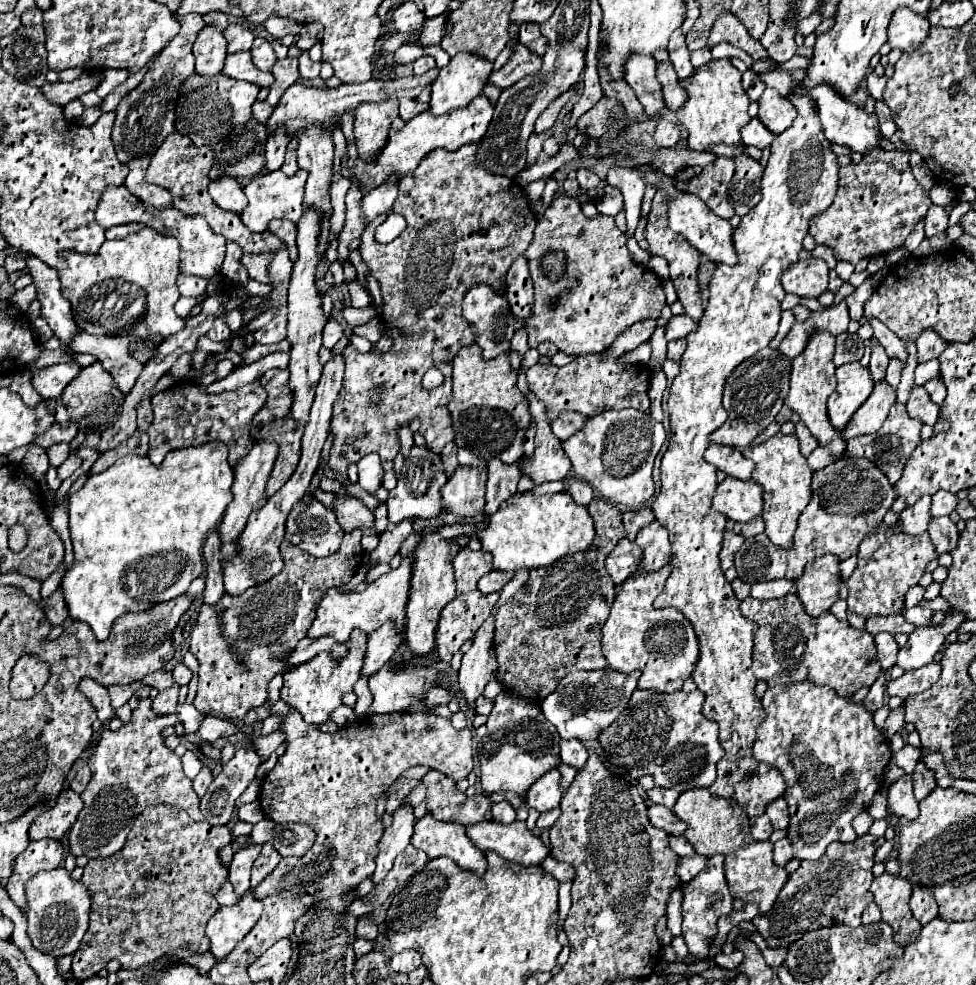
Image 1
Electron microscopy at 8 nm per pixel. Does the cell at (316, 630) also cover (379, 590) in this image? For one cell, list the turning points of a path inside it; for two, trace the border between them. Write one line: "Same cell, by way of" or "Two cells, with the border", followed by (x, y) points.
Same cell, by way of (337, 626)

